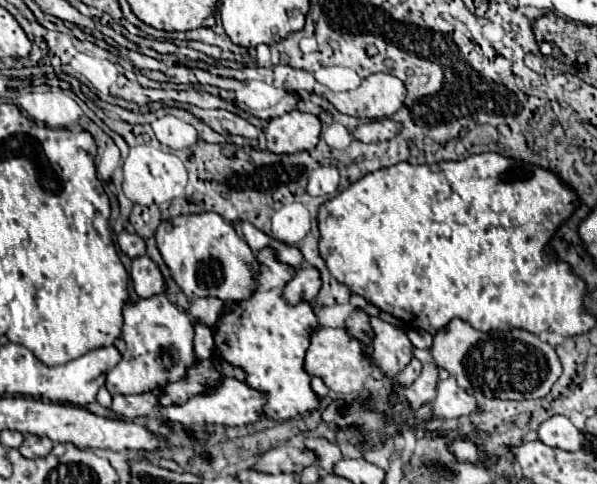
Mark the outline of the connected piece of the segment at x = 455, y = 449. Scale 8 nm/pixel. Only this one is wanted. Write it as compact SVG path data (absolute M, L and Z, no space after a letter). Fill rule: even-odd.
M462 437L454 439L450 443L450 451L462 461L472 461L472 463L478 461L478 445L470 439L462 439Z

